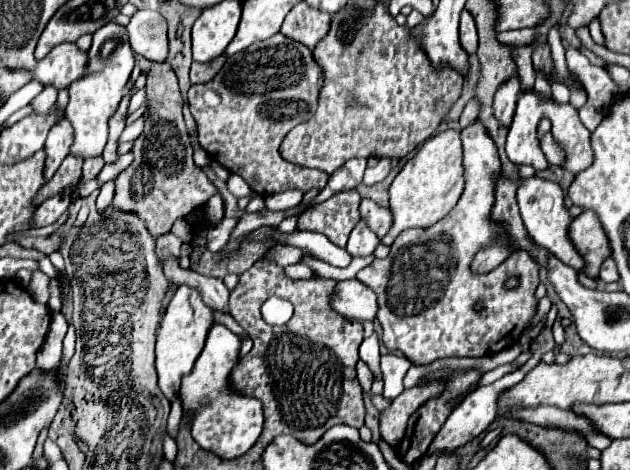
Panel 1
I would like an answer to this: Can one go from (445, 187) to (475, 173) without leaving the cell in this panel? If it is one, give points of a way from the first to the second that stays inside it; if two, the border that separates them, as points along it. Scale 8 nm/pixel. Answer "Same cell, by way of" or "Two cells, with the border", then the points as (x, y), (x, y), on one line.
Two cells, with the border (391, 246), (402, 231), (431, 227), (440, 219), (446, 217), (460, 200), (463, 188), (465, 188), (463, 145), (460, 130)

